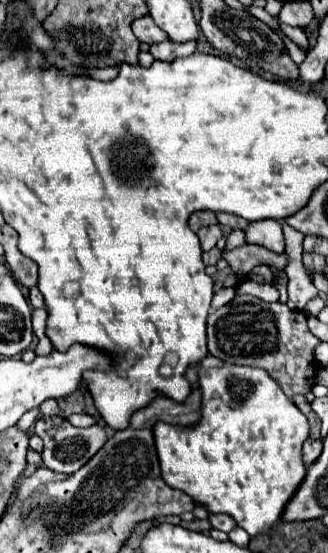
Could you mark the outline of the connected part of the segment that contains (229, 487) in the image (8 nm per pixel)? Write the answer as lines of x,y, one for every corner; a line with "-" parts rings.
214,367
198,371
198,387
202,393
200,421
192,427
170,425
158,421
152,431
162,467
162,477
170,487
188,493
196,503
212,513
228,513
248,535
266,533
282,515
292,493
306,475
302,463
302,443
308,439
308,419
288,399
266,371
258,367

